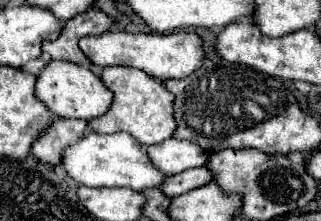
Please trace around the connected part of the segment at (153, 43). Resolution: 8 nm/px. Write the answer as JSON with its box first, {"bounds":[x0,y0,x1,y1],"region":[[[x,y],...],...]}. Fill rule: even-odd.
{"bounds":[80,32,204,80],"region":[[[106,32],[102,36],[86,36],[80,40],[82,52],[98,66],[134,66],[144,70],[146,74],[170,80],[190,76],[200,64],[204,64],[204,48],[202,40],[194,32],[174,32],[174,34],[130,34],[130,32]]]}

